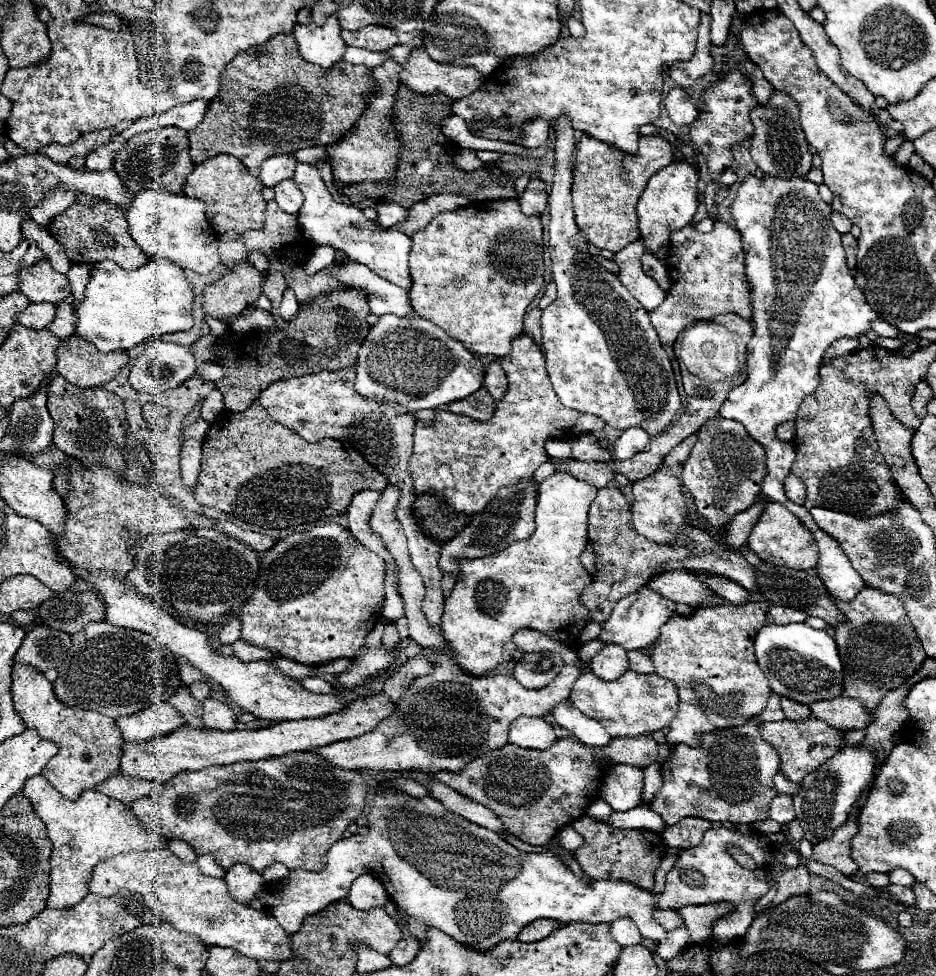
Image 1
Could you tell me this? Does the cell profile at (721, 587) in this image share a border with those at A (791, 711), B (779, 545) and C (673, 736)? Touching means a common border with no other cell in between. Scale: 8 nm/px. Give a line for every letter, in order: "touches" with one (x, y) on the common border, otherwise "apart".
A: apart
B: apart
C: touches (736, 605)

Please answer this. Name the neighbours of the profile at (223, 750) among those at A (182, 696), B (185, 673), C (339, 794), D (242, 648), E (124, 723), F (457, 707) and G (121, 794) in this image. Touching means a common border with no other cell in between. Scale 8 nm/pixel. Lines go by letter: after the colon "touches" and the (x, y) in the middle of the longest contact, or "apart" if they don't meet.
A: touches (194, 727)
B: apart
C: touches (239, 761)
D: apart
E: touches (155, 737)
F: touches (361, 734)
G: touches (135, 776)

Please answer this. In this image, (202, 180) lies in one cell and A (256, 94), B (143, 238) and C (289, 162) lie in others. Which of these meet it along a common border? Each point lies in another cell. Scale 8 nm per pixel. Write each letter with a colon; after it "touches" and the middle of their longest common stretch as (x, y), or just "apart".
A: touches (231, 155)
B: touches (204, 210)
C: touches (260, 181)

